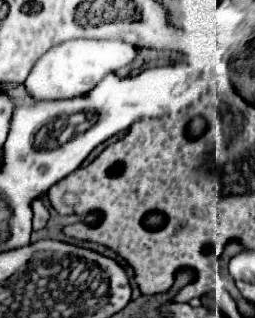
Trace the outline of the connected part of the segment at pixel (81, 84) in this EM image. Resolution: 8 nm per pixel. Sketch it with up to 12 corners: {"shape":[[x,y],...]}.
{"shape":[[122,40],[54,46],[24,82],[38,100],[76,98],[136,58]]}

